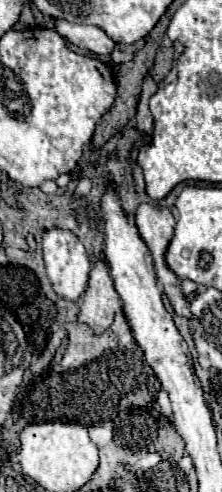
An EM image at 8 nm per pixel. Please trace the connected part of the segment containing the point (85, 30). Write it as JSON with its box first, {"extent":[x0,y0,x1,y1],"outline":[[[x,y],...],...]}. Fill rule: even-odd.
{"extent":[54,20,116,56],"outline":[[[54,20],[56,32],[68,38],[74,46],[86,48],[98,56],[108,56],[116,48],[116,42],[98,26],[84,26],[84,24],[70,24],[66,20]]]}

